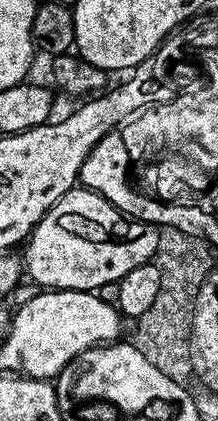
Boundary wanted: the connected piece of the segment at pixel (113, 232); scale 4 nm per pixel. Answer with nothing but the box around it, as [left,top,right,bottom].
[21,187,159,291]

